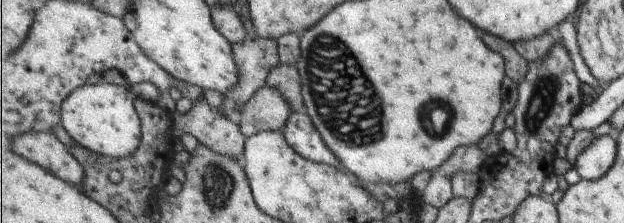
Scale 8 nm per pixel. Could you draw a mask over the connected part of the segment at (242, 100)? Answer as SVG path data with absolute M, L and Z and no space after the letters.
M257 36L249 44L231 44L233 56L239 68L239 84L222 94L223 103L218 106L227 118L236 118L238 108L245 106L261 88L268 85L269 74L279 66L278 40Z

